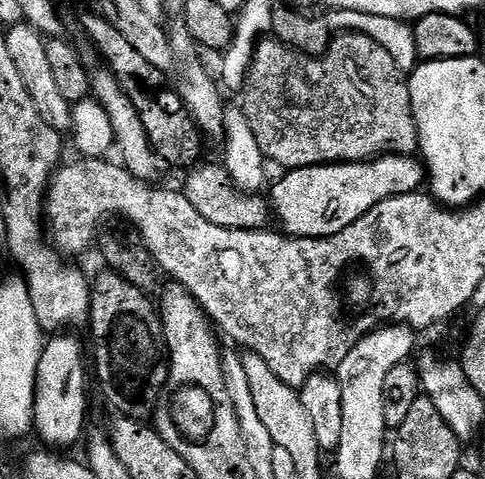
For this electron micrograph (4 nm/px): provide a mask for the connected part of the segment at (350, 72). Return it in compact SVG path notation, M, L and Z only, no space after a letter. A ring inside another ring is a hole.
M343 32L334 35L329 49L321 56L309 56L305 52L295 50L276 38L265 38L256 45L253 53L253 65L250 66L245 78L243 89L243 109L258 139L259 146L266 161L282 164L282 169L310 168L316 164L339 164L342 162L356 162L372 160L379 156L412 156L418 151L417 128L415 114L412 112L411 90L406 73L401 71L395 58L383 46L379 46L375 39L364 36L359 32Z

